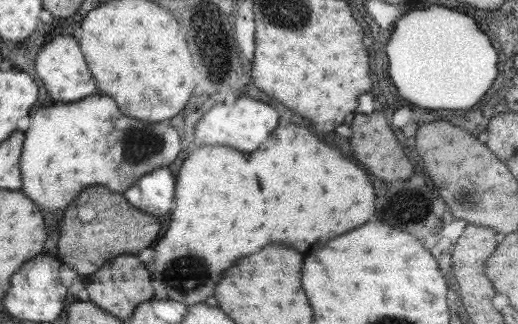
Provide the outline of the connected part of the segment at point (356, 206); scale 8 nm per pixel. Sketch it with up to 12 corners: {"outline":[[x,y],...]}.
{"outline":[[310,131],[250,153],[270,243],[300,255],[374,213],[362,169]]}

